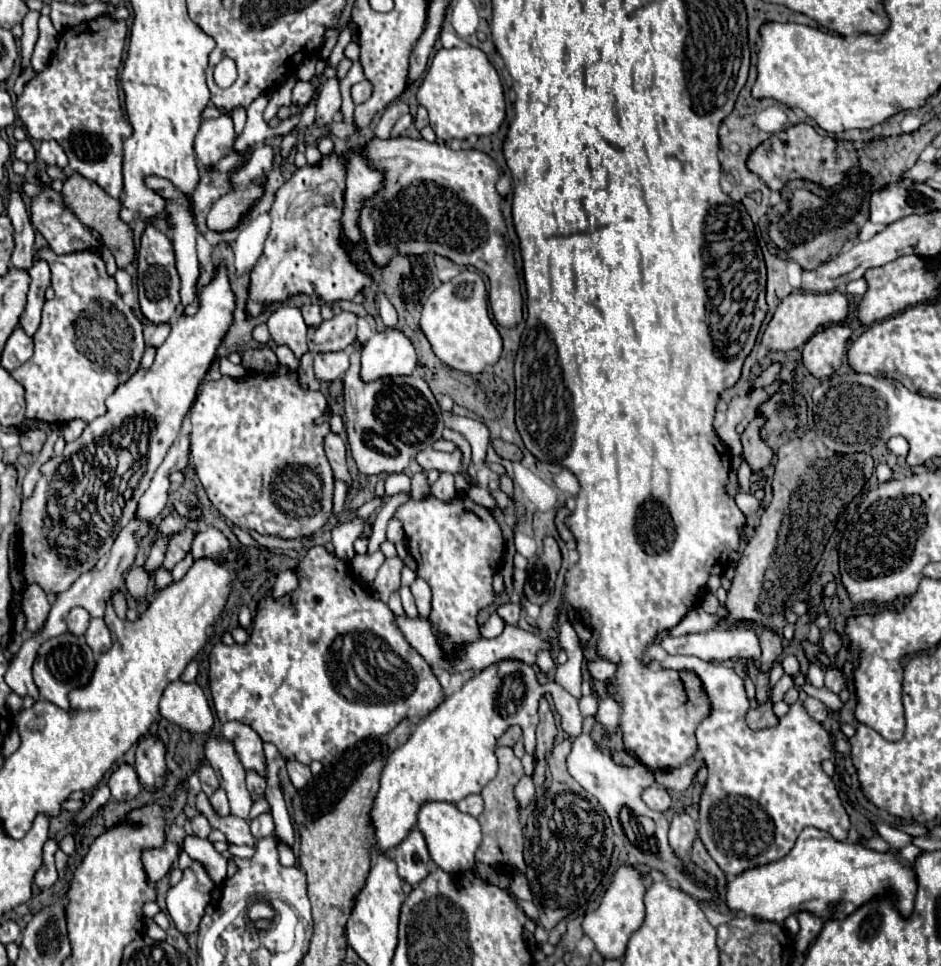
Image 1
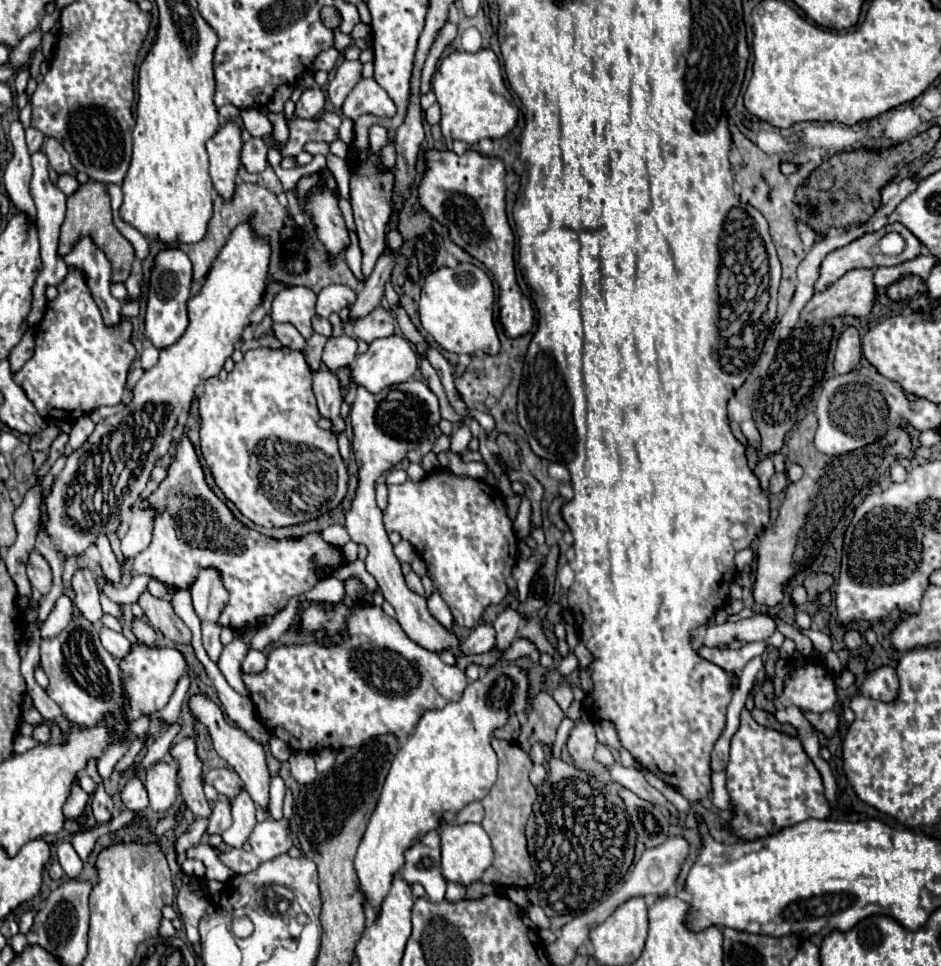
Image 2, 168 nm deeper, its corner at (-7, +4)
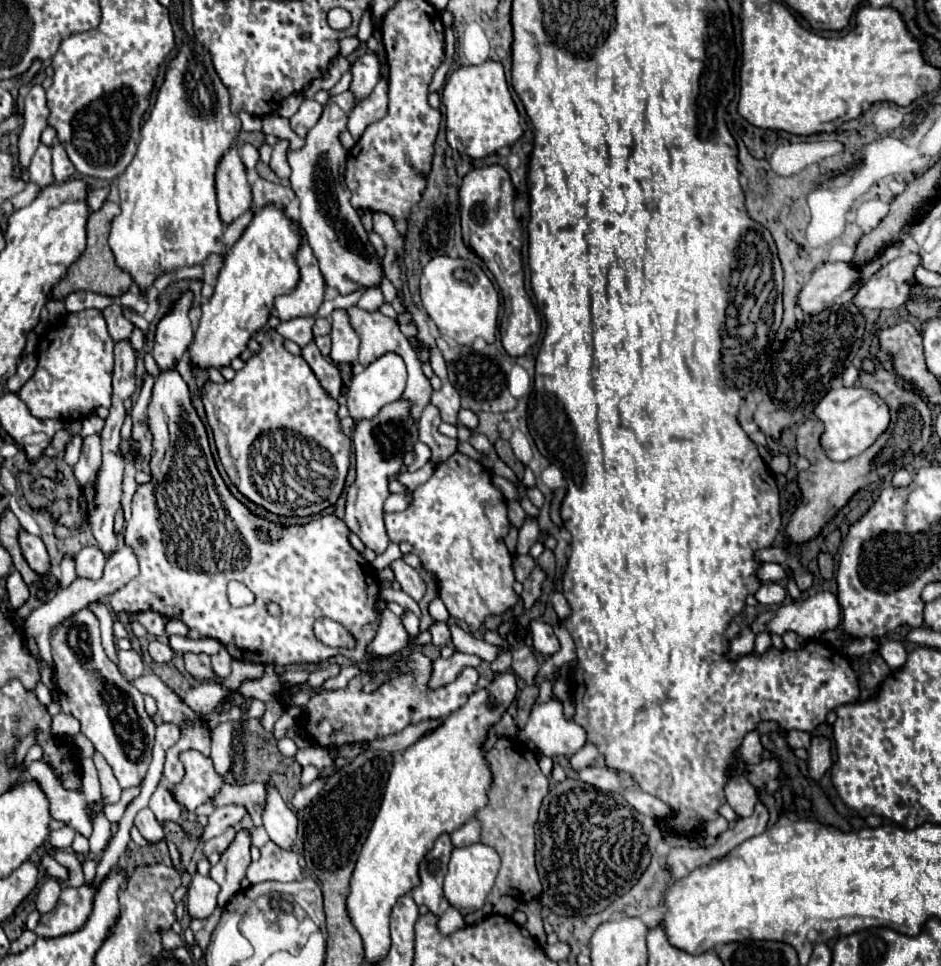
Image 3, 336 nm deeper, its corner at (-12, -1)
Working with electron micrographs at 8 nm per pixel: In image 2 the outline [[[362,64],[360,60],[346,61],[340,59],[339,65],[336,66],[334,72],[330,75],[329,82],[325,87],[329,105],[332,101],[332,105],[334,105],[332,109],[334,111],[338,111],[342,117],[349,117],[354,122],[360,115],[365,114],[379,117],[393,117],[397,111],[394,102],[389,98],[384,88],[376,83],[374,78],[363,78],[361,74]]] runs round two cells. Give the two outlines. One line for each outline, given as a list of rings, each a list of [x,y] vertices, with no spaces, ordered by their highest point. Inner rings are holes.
[[[340,59],[339,65],[336,66],[334,72],[330,75],[329,82],[325,87],[326,98],[329,105],[334,105],[334,111],[340,111],[344,100],[348,98],[352,88],[363,79],[361,74],[362,62],[360,60],[346,61]]]
[[[363,78],[352,88],[339,113],[342,117],[349,117],[355,122],[360,115],[393,117],[396,111],[394,102],[384,88],[380,87],[374,78]]]

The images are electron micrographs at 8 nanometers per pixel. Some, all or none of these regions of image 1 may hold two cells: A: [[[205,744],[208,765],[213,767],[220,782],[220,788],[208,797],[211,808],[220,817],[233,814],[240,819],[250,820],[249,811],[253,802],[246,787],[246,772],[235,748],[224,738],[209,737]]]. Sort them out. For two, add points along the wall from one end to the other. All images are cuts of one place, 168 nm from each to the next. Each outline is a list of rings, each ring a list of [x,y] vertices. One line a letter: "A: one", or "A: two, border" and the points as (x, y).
A: two, border (220, 788), (226, 794), (230, 813)

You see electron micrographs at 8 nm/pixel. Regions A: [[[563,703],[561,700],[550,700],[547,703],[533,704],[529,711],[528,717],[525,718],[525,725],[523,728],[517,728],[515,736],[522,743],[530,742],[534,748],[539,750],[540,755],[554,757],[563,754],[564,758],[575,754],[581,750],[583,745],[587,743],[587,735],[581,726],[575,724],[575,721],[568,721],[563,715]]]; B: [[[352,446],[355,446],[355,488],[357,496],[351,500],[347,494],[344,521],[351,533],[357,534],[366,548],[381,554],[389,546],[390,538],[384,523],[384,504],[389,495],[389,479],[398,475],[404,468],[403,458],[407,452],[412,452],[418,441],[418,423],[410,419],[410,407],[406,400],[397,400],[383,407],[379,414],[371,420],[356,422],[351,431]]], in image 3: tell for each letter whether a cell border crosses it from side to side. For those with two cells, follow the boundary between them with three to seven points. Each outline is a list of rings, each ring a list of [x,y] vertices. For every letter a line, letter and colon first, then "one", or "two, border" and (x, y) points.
A: one
B: one

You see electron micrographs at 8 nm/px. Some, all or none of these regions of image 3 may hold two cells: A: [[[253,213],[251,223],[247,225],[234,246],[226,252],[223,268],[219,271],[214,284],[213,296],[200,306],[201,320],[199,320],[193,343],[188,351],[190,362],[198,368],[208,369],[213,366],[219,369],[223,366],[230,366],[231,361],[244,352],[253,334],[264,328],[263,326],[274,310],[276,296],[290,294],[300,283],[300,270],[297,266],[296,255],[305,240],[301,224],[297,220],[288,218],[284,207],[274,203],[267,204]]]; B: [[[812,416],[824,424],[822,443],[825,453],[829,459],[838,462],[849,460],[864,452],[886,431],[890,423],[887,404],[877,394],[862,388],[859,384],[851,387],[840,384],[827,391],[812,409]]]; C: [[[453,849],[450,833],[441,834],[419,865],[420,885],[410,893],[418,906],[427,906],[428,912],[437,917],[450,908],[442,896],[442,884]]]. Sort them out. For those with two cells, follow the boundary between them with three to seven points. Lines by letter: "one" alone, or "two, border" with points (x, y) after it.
A: one
B: one
C: one

